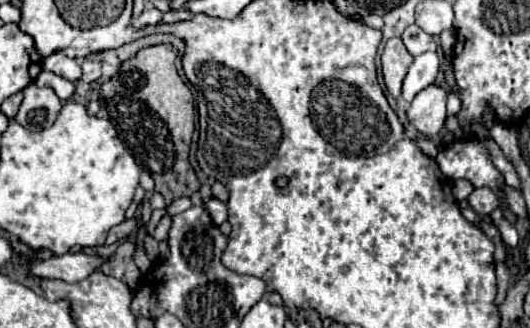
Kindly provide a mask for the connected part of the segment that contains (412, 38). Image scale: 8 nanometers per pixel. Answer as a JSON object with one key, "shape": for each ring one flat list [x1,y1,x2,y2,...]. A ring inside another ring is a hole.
{"shape":[[416,25,406,27,406,31,402,33,402,41,404,41,408,53,414,55,414,57,416,57,416,55,422,55,422,53,426,53,426,51,436,51,436,43,434,43,432,35,424,33,424,31,422,31,420,27,416,27]]}

